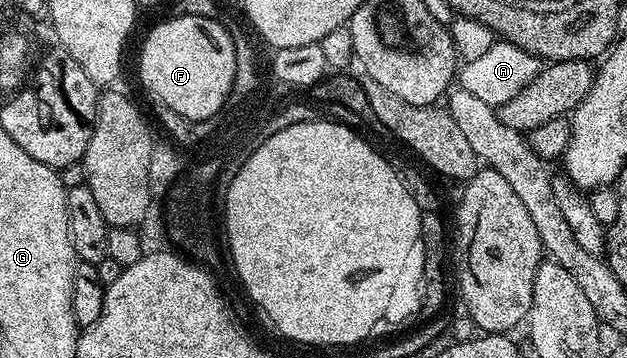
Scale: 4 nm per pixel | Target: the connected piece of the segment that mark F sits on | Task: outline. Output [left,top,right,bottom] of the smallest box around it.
[140,16,235,120]

